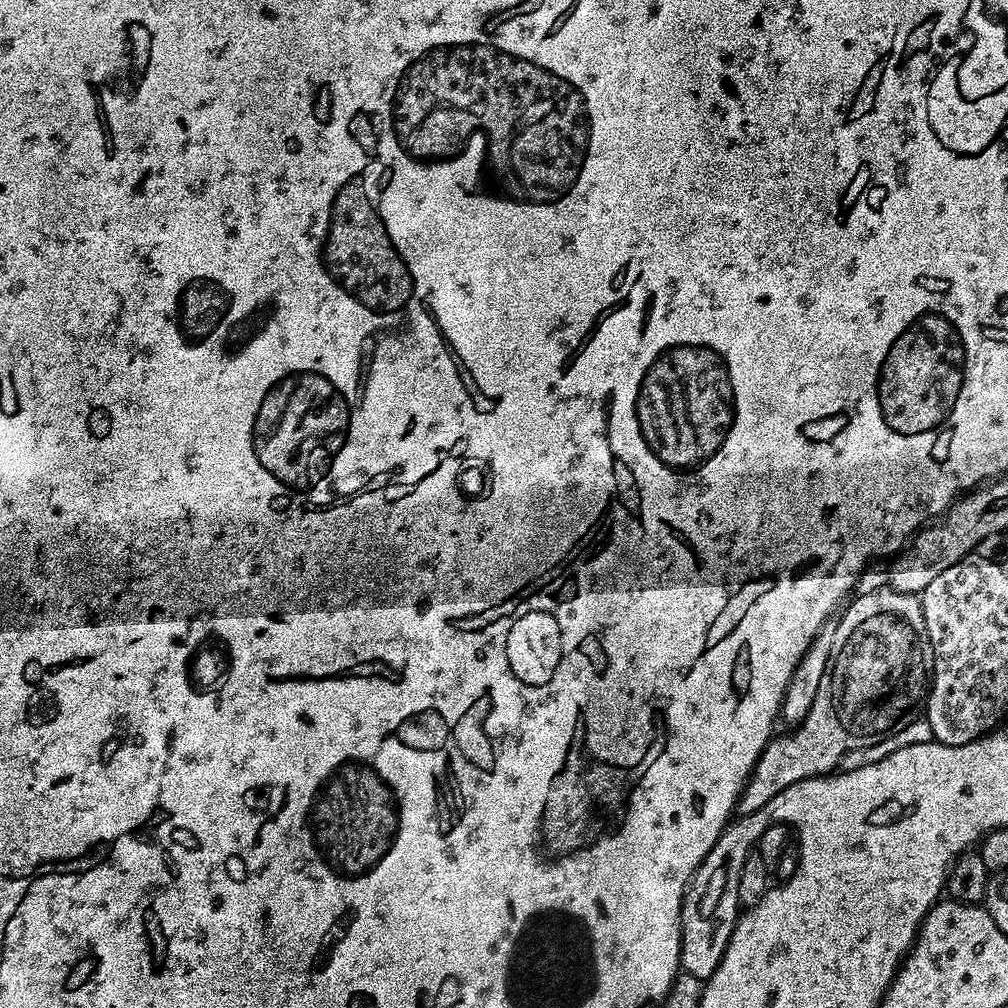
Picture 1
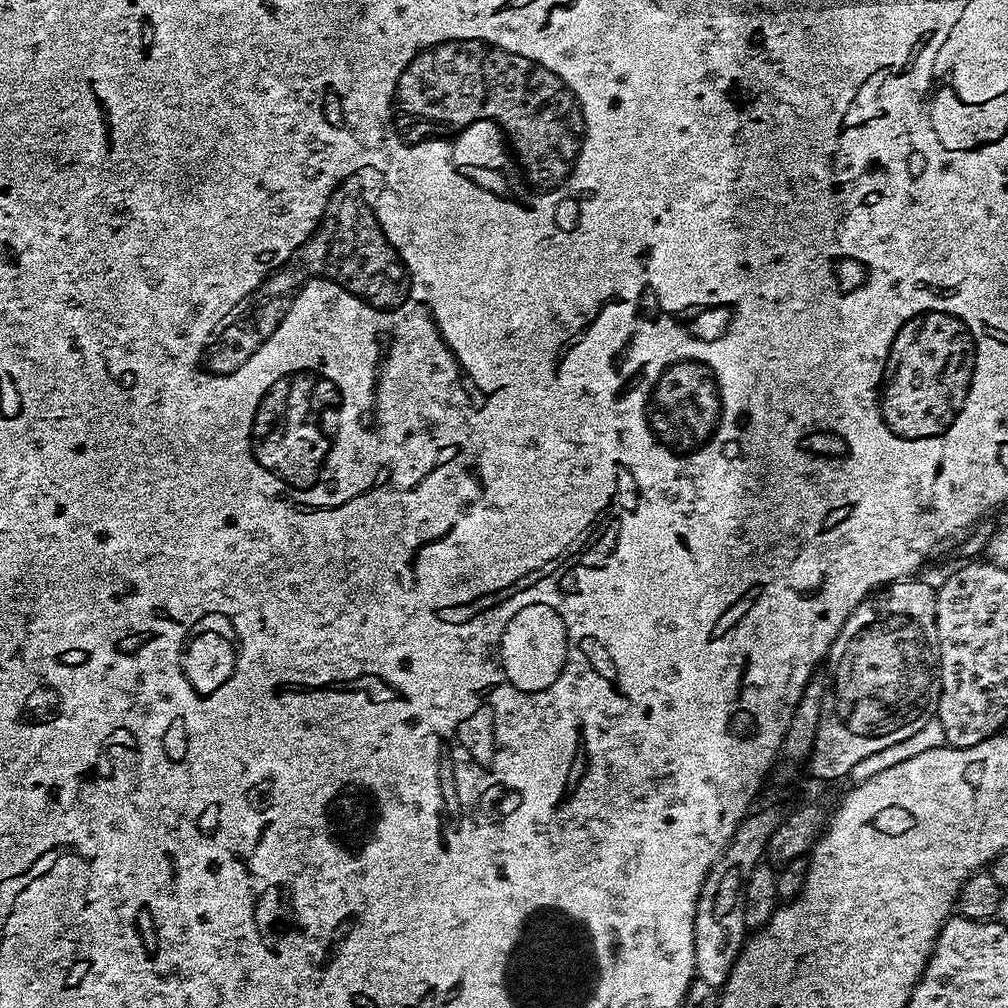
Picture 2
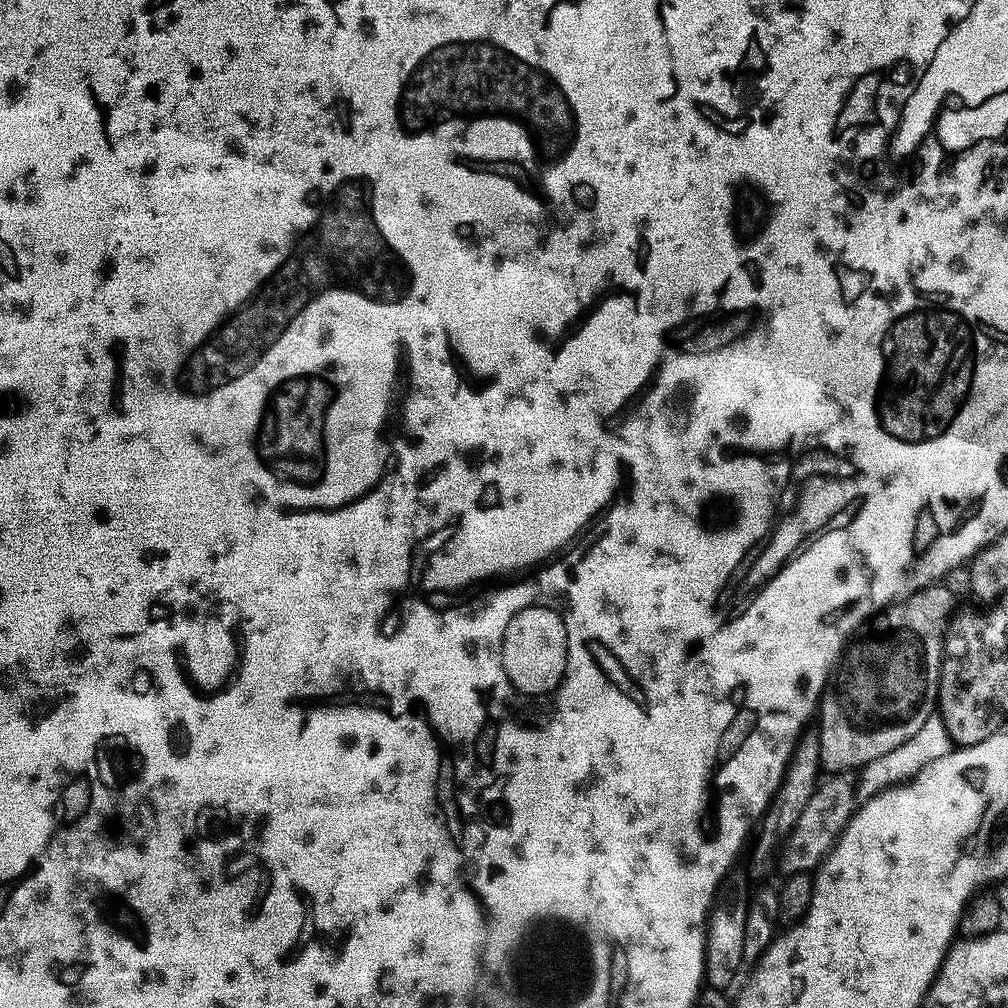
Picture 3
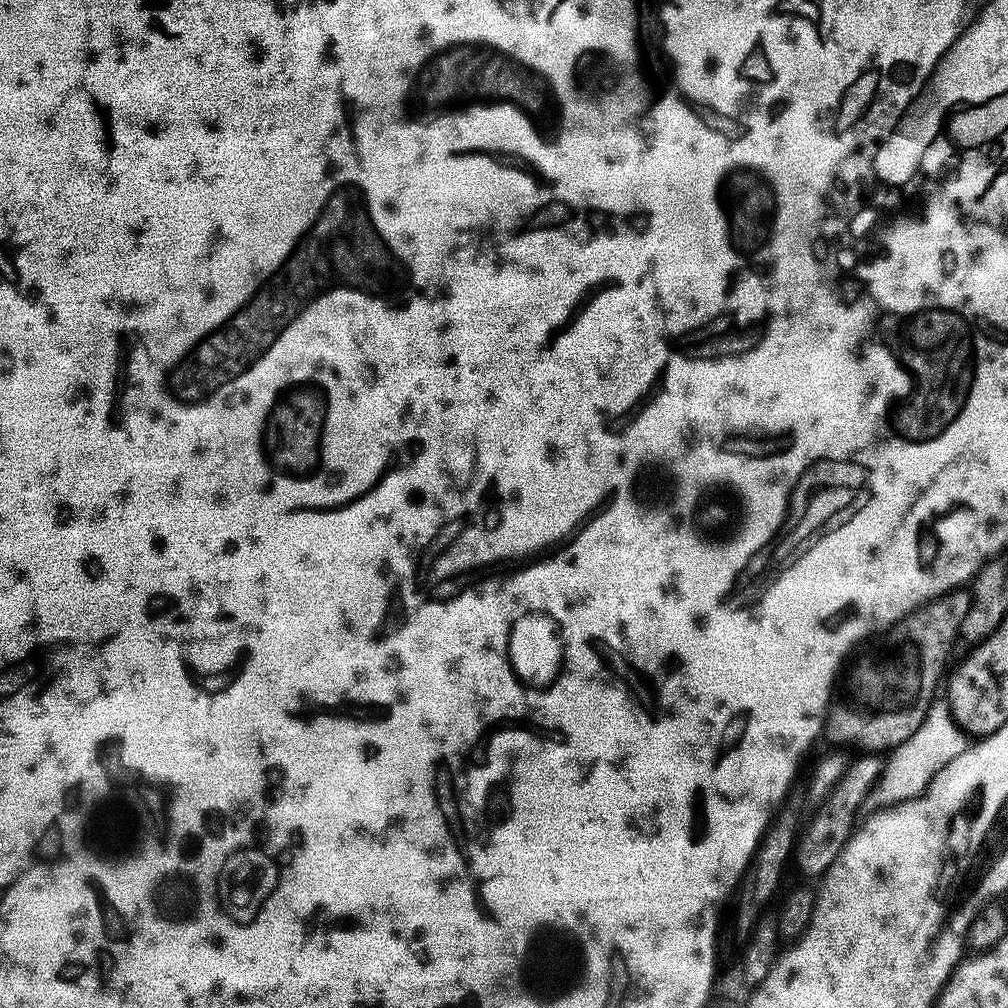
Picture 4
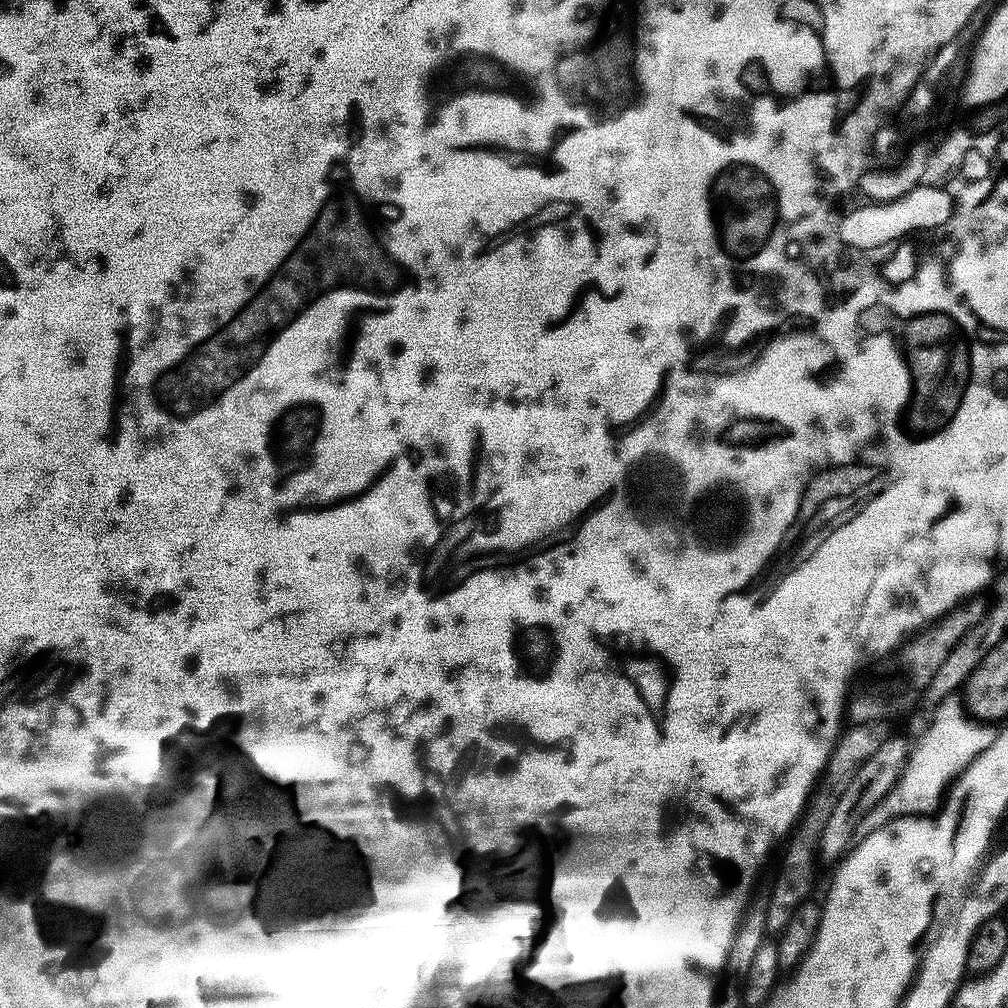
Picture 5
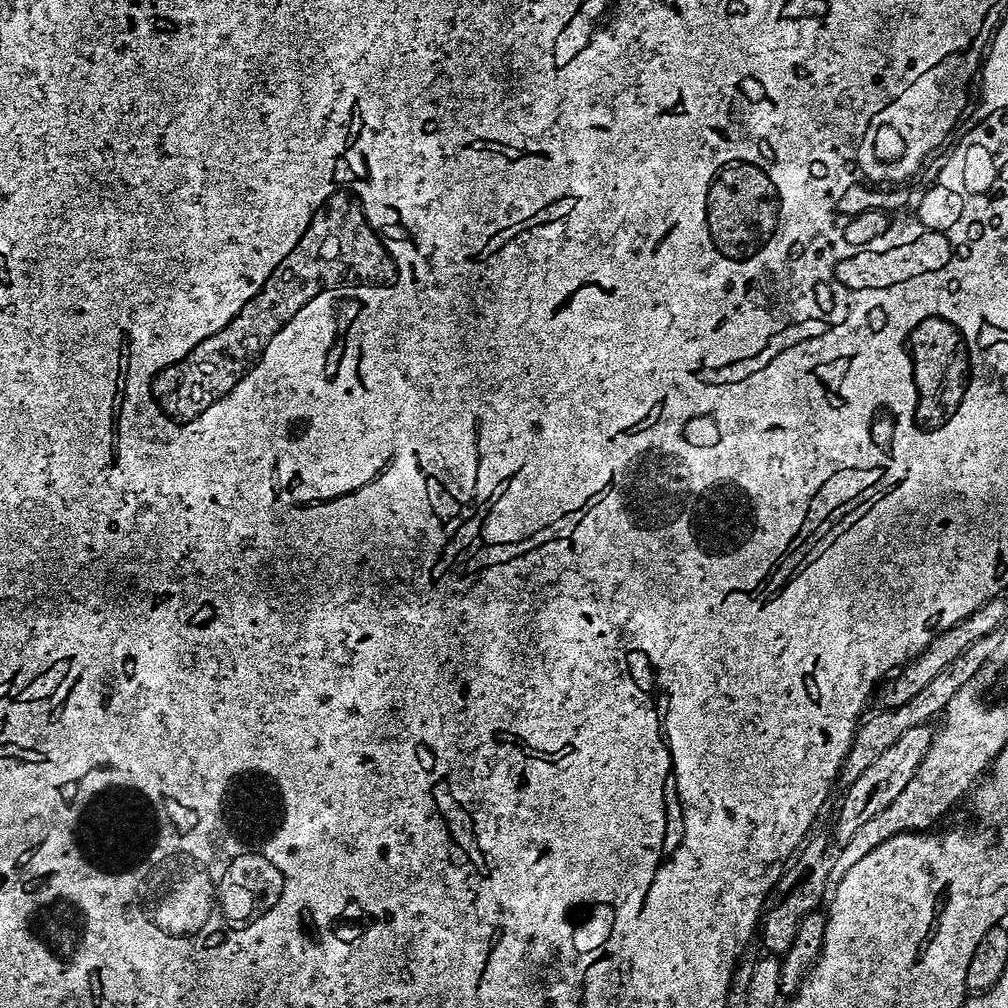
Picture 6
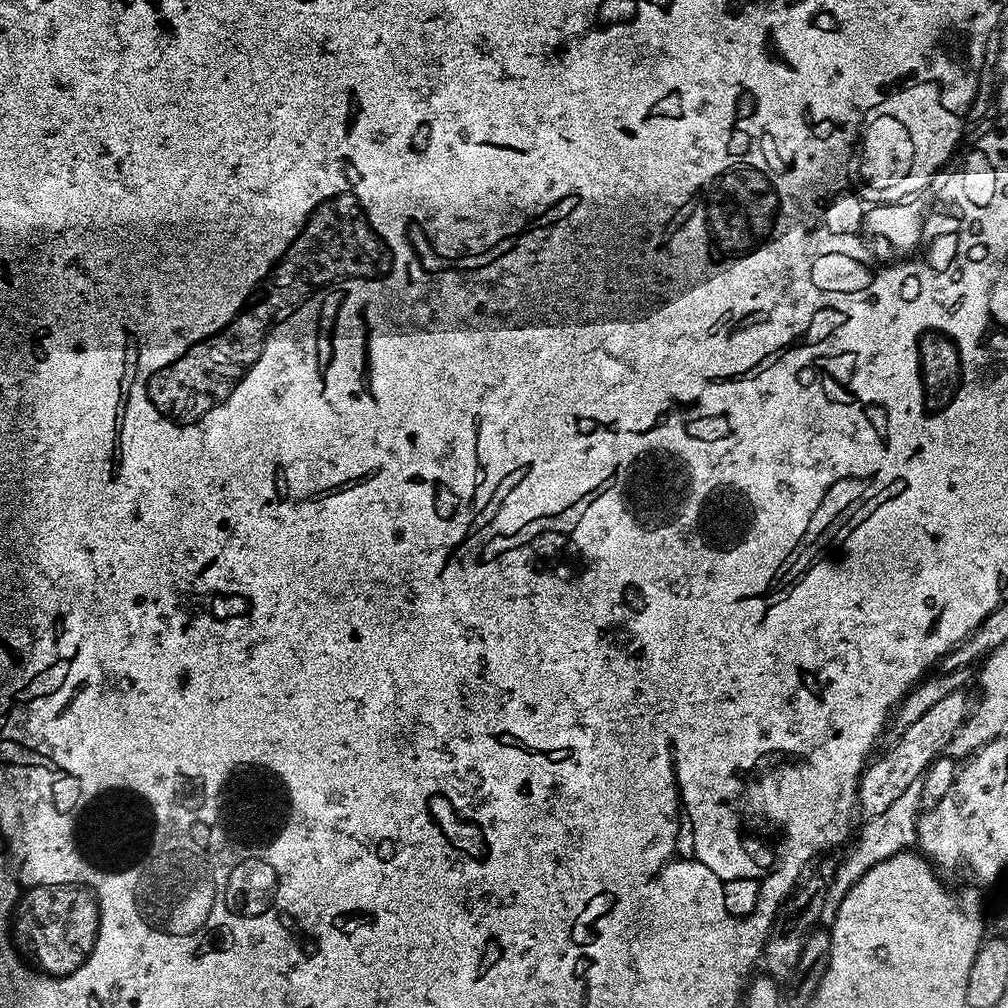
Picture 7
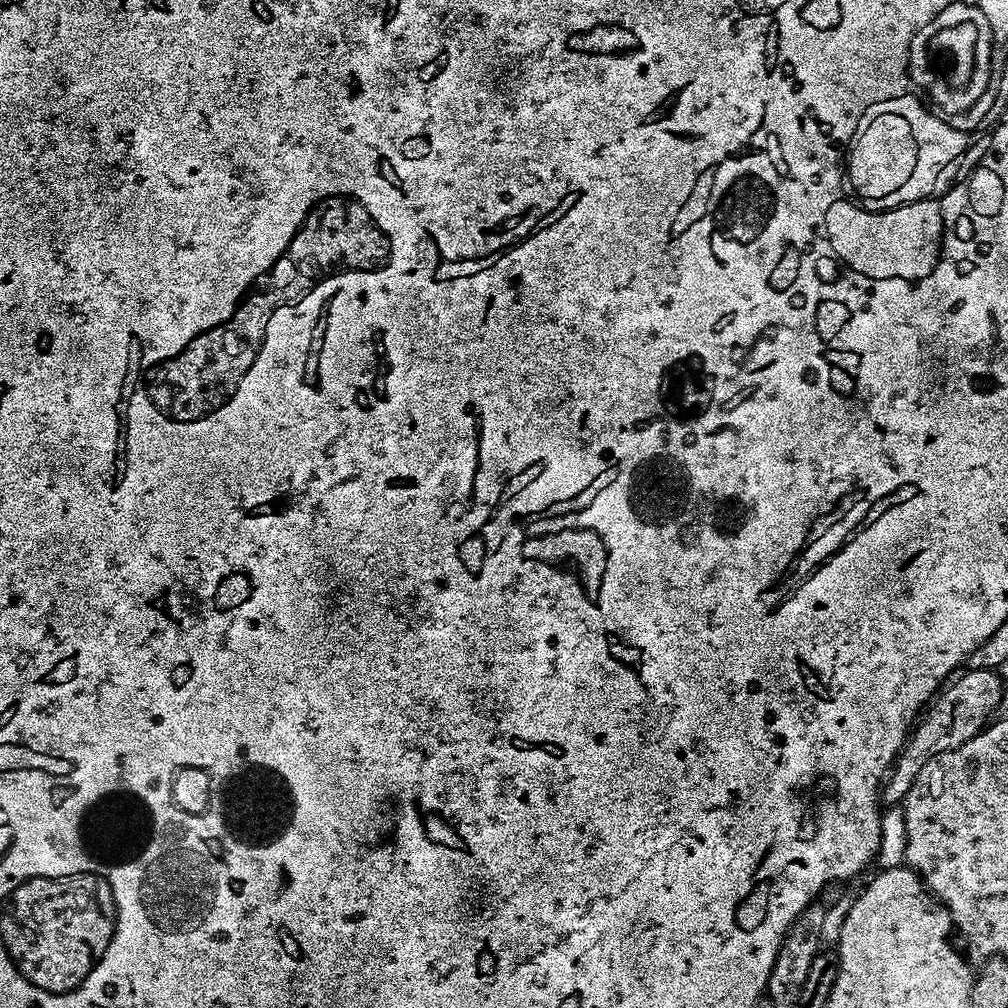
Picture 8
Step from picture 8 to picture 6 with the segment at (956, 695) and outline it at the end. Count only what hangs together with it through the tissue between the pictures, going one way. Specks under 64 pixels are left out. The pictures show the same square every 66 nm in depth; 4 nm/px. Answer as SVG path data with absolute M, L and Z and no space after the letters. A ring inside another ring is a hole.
M928 724L910 726L910 730L906 730L906 734L898 738L898 742L894 742L894 746L889 746L883 754L878 754L878 758L874 758L874 762L870 762L870 766L866 766L866 770L858 774L858 782L847 785L845 792L848 793L845 794L844 801L840 804L840 813L836 816L834 840L837 845L850 842L850 838L854 838L855 832L865 822L870 822L874 814L886 810L886 806L890 806L890 802L894 802L894 798L902 794L902 790L906 788L906 782L910 782L922 758L926 756L926 750L930 748L933 735L933 729Z

